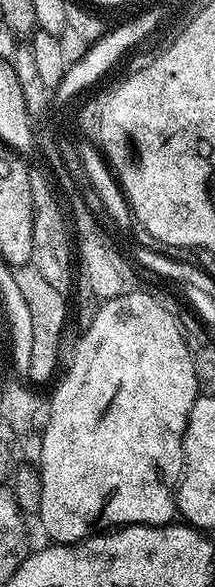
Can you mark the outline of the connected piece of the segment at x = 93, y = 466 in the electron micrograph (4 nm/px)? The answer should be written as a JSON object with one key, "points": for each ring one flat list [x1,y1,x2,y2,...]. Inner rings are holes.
{"points":[[133,289,126,292,124,295,114,296,112,299,105,299,100,307,95,308,95,326,92,327,92,331,83,332,76,343,76,352,72,355,72,364,68,367,68,372,64,375,64,380,60,384,55,384,56,392,50,395,50,401,55,406,52,420,45,422,42,427,42,433,44,429,44,440,40,443,40,463,38,462,38,470,40,473,40,480,42,481,42,509,38,516,38,522,44,526,44,531,49,535,53,544,57,543,79,543,82,539,87,539,90,535,95,535,101,531,109,529,115,529,123,527,125,525,131,525,134,523,146,523,149,527,163,527,171,524,173,520,177,518,178,512,176,510,176,488,180,485,180,476,184,473,184,430,188,424,188,414,190,409,194,405,195,401,195,377,194,377,194,365,192,364,192,358,190,357,190,349,186,345,186,341,182,337,180,327,176,324,175,314,170,310,167,311,154,296,148,291,140,291,141,289]]}

